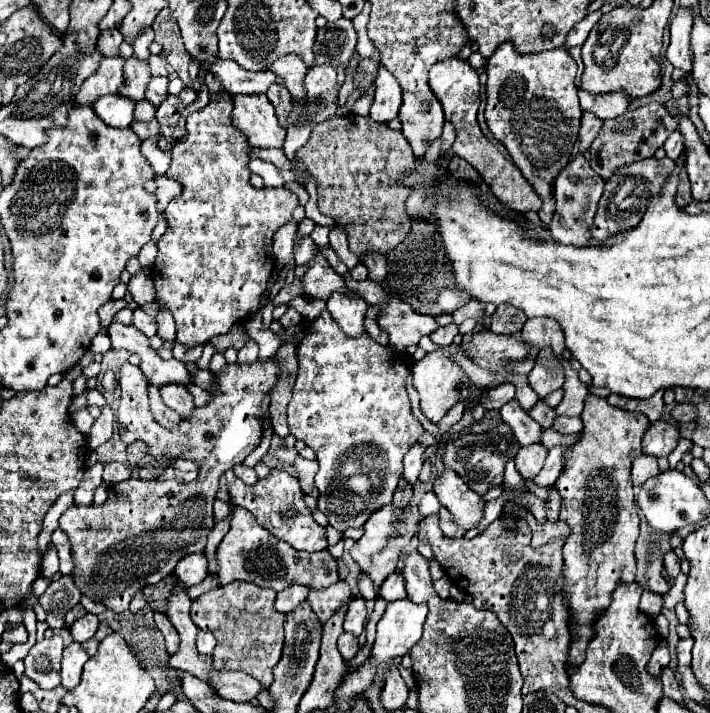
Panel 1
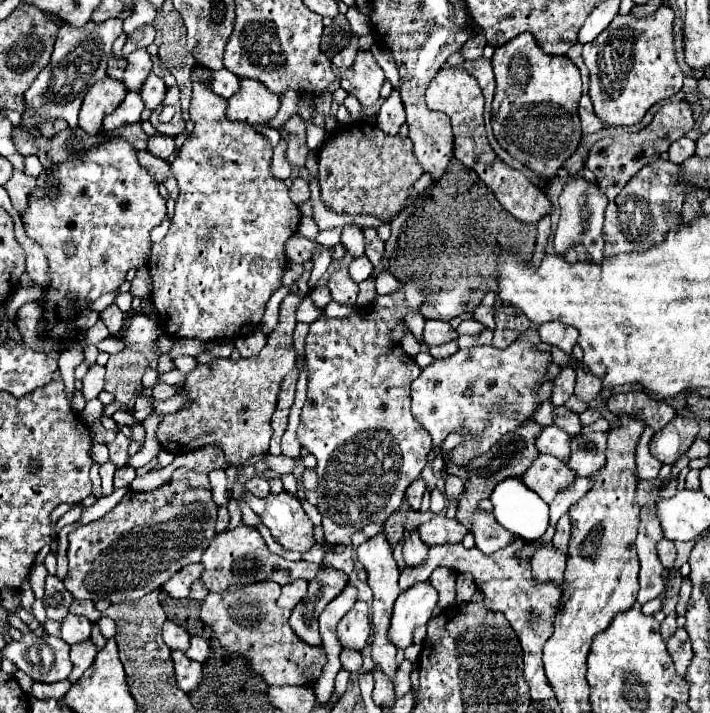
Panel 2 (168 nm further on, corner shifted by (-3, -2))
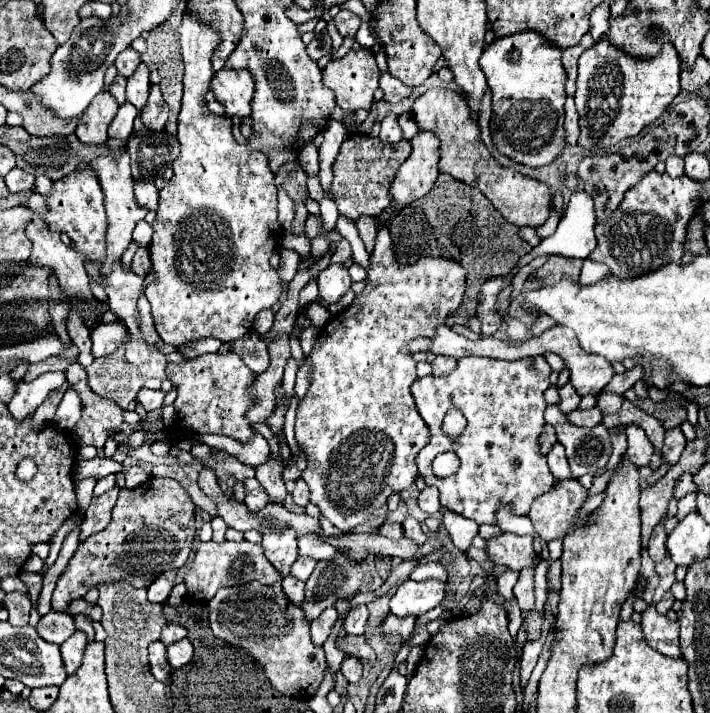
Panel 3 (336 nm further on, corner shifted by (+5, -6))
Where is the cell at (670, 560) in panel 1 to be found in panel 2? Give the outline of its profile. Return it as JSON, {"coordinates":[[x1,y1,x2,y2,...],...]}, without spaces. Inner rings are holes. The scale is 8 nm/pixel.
{"coordinates":[[667,538,661,540,661,542,659,542,659,548,657,548,657,554,659,554,661,564,663,564,667,570,671,570,673,564,675,564,675,546,673,546,673,542,667,540]]}

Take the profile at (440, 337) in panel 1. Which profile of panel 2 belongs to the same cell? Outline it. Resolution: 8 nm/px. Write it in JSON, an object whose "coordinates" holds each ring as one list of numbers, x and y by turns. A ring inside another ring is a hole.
{"coordinates":[[449,340,449,342,439,344,439,346,429,346,429,354,431,354,433,358,447,358,447,356,451,356,455,350,457,350,457,340]]}

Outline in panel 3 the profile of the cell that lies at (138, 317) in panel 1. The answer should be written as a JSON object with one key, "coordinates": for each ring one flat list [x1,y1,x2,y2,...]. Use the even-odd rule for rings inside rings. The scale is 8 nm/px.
{"coordinates":[[99,322,97,328,91,330,91,342,93,342,91,354,95,358,107,356,127,342,127,330,123,330,121,322,113,322,113,324]]}

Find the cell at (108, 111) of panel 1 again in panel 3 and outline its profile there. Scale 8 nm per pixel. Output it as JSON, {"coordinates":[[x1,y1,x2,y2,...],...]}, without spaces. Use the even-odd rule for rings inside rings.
{"coordinates":[[125,102,109,126,109,138,121,138,121,140,129,138,129,134,133,132,135,116,137,116,135,106,131,102]]}

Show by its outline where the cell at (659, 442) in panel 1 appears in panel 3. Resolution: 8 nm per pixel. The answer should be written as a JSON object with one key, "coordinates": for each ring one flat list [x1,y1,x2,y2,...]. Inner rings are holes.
{"coordinates":[[679,426,667,430,667,432,665,432,665,446,663,446,663,450,661,450,663,458,665,458,669,464,675,464,675,462,679,460,681,452,683,452,685,444,687,444,687,440,685,440,685,436,683,436,683,432,681,432]]}

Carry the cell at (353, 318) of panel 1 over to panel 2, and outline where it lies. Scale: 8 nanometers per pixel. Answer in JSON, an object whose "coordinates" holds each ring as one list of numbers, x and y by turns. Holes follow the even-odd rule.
{"coordinates":[[339,270,329,278,329,290,331,290,331,298,339,304,355,304,357,302,357,294,359,294,359,286,357,282,351,280,347,270]]}

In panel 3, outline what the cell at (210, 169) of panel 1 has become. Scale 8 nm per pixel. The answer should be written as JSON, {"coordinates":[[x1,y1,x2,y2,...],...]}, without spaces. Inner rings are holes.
{"coordinates":[[183,14,183,20,181,20,181,26,179,26,179,36,181,36,181,58,183,58,183,64,185,64,185,76,183,76,183,86,185,86,185,92,183,92,183,106,181,106,181,112,179,112,179,132,177,132,177,138,181,142,181,154,179,158,175,160,173,164,173,178,169,182,165,182,165,188,159,192,159,208,157,208,157,218,153,222,153,240,151,240,151,264,153,264,153,270,155,270,155,276,157,276,157,282,149,284,147,290,145,290,145,296,151,304,151,312,153,312,153,318,155,318,155,328,161,336,161,340,165,344,171,344,171,346,183,346,183,344,189,344,193,340,199,340,199,338,217,338,217,340,223,340,223,342,231,342,231,340,239,340,243,338,245,334,251,332,253,328,253,318,265,310,265,308,271,308,279,296,281,296,281,282,279,282,279,276,277,272,271,268,269,264,269,258,271,254,275,252,275,248,279,246,281,238,283,238,283,228,277,220,277,190,273,186,273,172,269,170,269,164,267,164,267,158,259,152,251,152,247,146,239,146,231,134,231,118,227,116,215,116,213,112,207,110,207,104,205,104,205,94,209,90,209,82,211,82,211,76,215,74,213,72,213,66,211,66,211,56,215,52,215,48,219,46,219,34,205,22,201,22,197,16,191,16,191,14]]}

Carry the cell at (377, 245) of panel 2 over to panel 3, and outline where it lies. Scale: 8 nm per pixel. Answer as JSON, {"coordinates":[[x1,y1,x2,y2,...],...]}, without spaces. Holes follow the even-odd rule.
{"coordinates":[[359,216,359,218,355,220,355,224,357,224,357,228,359,228,359,236,361,236,361,240,363,240,367,252,371,254,371,252,373,252,373,242,375,242,375,236,377,236,377,230,379,230,377,220,371,218,371,216]]}

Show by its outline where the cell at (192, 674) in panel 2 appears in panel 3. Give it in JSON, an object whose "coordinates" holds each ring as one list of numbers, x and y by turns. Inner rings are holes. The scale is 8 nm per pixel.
{"coordinates":[[157,640,151,642,151,644,149,644,147,660,149,660,149,670,151,670,151,674,153,674,157,680,165,682,165,678,171,676,173,668,169,668,169,664,167,664,167,646,163,646,163,644,157,642]]}

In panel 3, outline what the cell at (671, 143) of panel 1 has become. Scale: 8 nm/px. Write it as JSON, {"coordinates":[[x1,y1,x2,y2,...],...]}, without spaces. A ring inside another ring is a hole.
{"coordinates":[[671,156,671,158,667,158,665,160,665,164,667,164,667,174,671,176,671,178,679,178,679,176,683,176,683,158,679,158,679,156]]}

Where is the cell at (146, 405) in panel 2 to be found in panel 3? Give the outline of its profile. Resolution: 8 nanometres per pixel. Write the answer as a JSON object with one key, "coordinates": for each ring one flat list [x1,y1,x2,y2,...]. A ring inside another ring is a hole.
{"coordinates":[[85,380,73,384,71,388,79,394,83,410,79,422,73,428,77,444,103,448,109,432,121,430,123,410,117,408,117,404,111,404,111,400,95,396,95,392,91,392]]}

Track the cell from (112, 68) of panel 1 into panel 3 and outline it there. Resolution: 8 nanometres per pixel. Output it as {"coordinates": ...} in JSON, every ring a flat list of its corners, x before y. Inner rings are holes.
{"coordinates":[[99,92,89,104,87,112,81,116,77,126,77,138,83,144,103,144,107,142,107,128,119,110,117,100,109,92]]}

